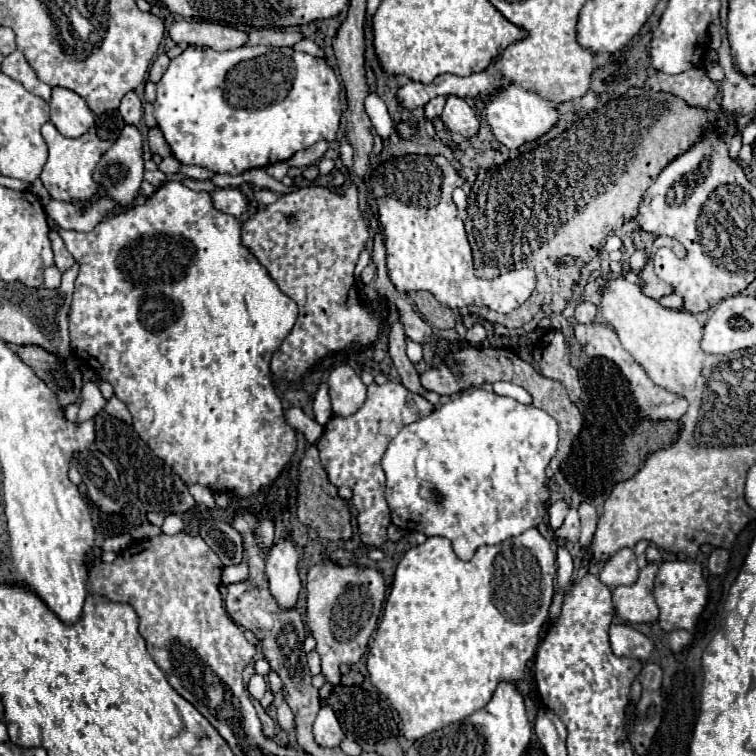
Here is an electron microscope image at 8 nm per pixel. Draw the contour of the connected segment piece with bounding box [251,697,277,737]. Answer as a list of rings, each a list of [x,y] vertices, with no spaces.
[[[251,697],[251,703],[253,703],[253,707],[257,709],[257,715],[259,715],[259,719],[261,719],[261,723],[263,723],[263,733],[267,735],[267,737],[273,737],[275,735],[275,721],[265,713],[265,709],[259,705],[259,701],[257,699],[253,699]]]

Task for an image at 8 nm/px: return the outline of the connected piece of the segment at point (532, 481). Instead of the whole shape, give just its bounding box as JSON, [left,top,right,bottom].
[381,387,557,561]

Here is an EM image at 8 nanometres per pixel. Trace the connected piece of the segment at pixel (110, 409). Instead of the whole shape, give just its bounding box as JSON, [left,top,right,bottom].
[105,395,131,423]

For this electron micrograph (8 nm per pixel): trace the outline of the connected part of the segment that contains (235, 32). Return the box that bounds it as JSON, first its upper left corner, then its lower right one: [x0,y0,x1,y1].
[169,21,247,51]

